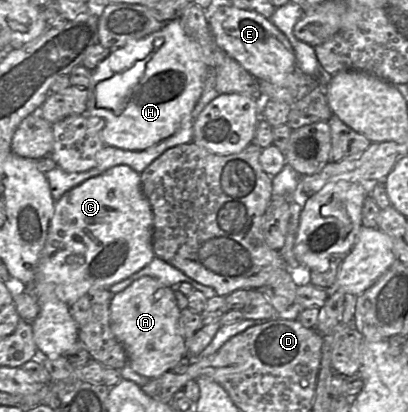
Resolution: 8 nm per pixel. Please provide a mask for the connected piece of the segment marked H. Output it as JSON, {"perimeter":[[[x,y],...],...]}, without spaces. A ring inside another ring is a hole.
{"perimeter":[[[173,19],[159,31],[112,50],[97,65],[92,71],[87,88],[87,108],[82,114],[105,120],[101,139],[106,146],[124,150],[147,149],[172,135],[191,116],[204,89],[207,67],[201,45],[185,33],[180,19]]]}

